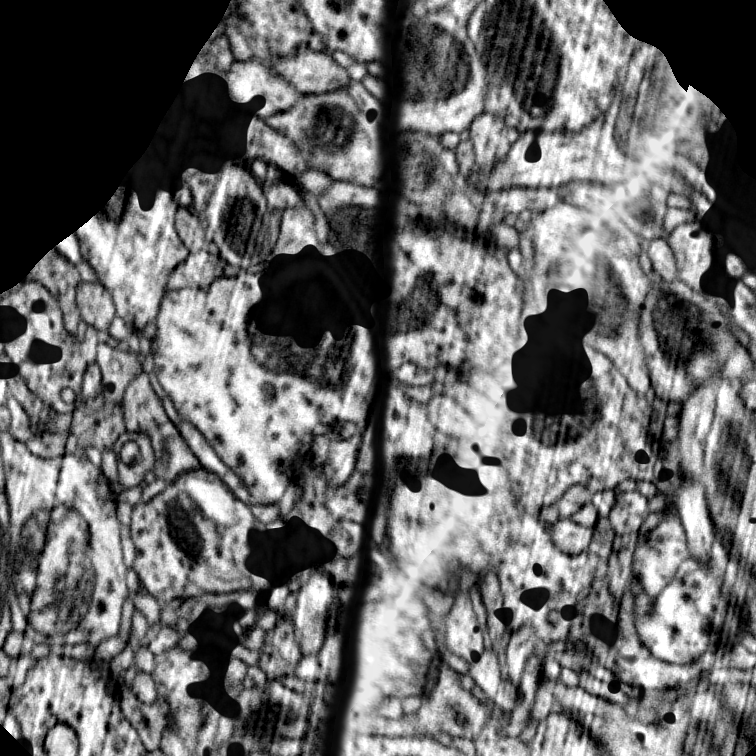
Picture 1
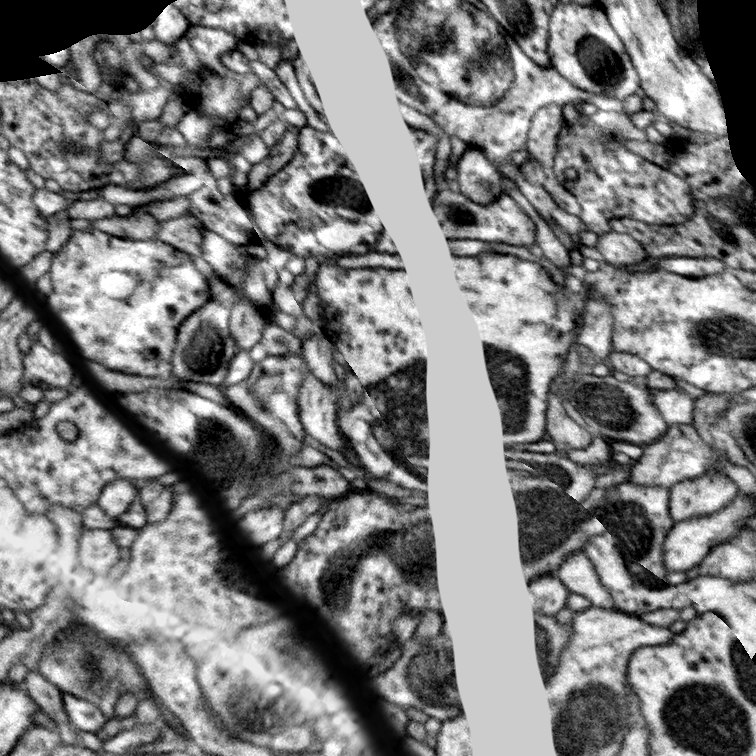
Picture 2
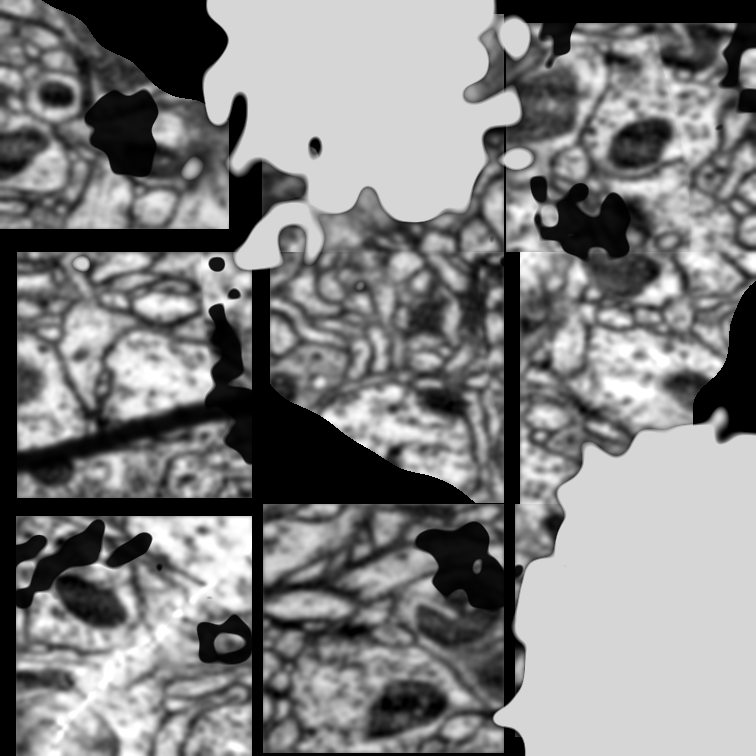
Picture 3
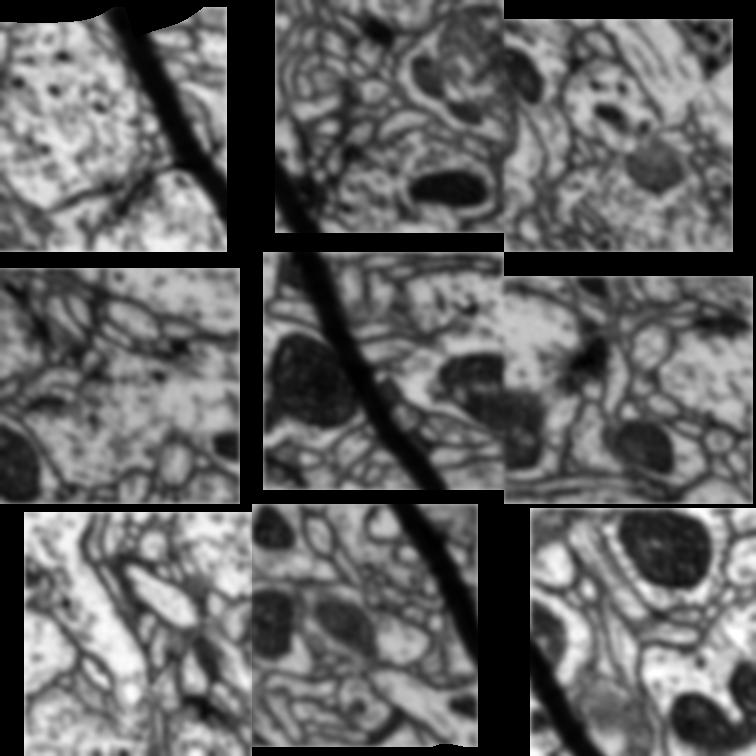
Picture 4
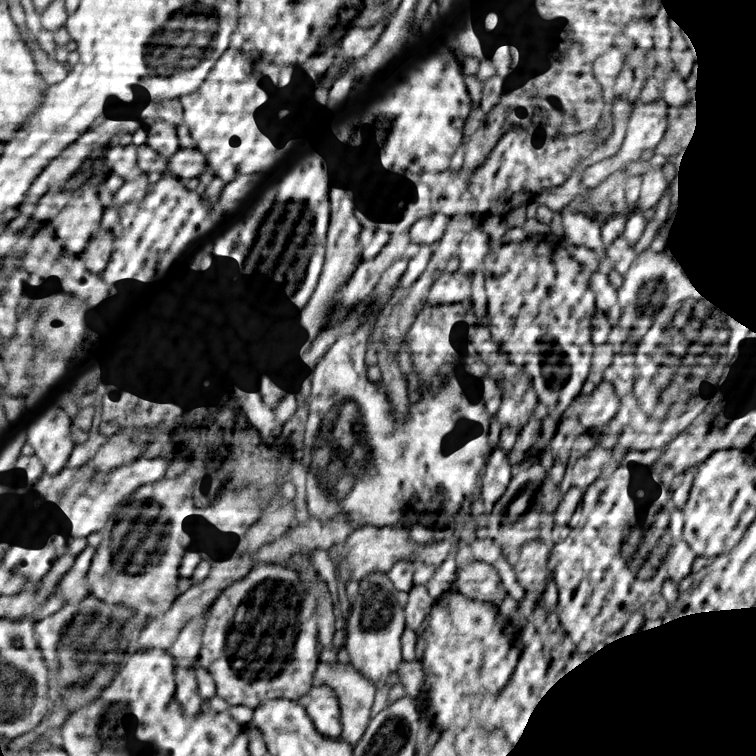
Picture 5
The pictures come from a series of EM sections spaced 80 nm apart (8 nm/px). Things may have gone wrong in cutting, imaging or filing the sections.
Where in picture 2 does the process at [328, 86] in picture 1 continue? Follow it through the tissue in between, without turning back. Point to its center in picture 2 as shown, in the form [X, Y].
[689, 543]

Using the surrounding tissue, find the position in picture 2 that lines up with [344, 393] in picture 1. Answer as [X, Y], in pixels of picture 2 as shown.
[375, 429]

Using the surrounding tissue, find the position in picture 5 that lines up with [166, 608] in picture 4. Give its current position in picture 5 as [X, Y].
[75, 201]

